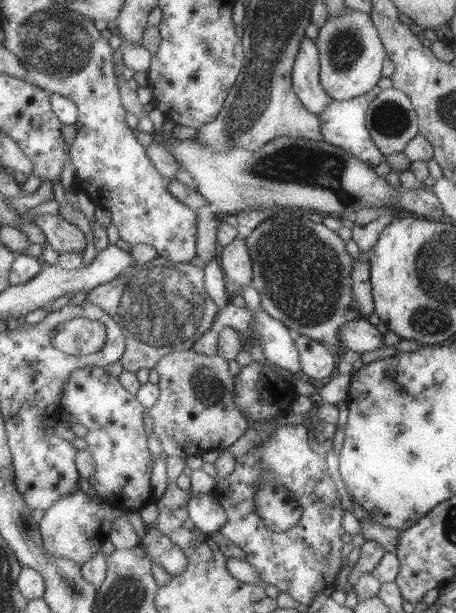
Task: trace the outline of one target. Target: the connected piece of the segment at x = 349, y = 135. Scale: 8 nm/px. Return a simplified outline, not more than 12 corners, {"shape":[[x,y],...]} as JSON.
{"shape":[[375,86],[318,113],[323,141],[369,167],[382,153],[364,124]]}

